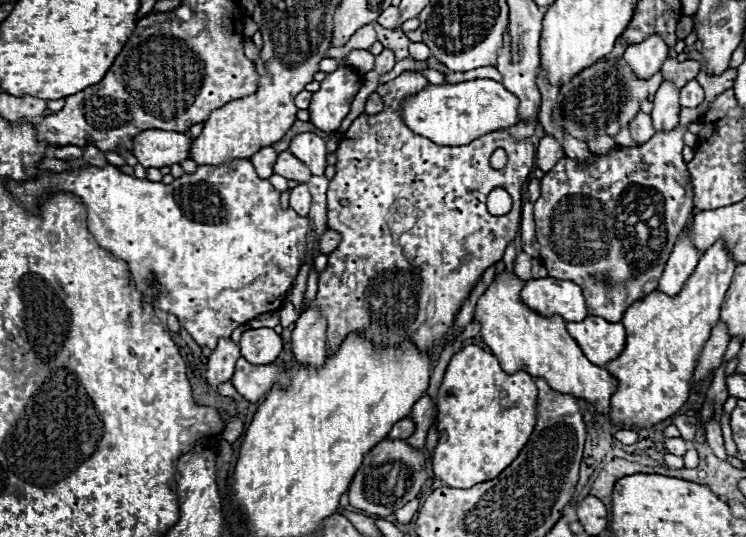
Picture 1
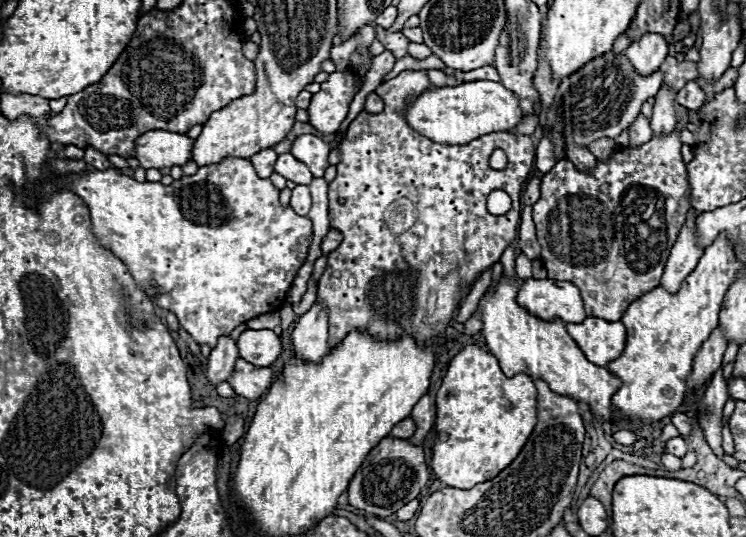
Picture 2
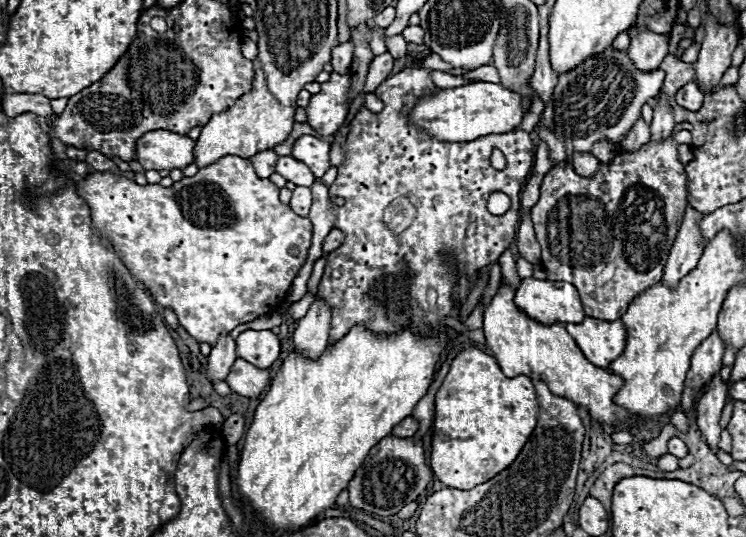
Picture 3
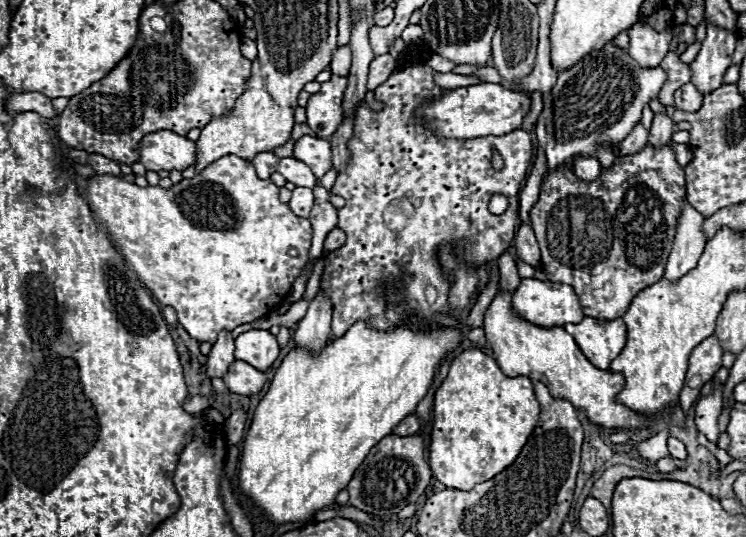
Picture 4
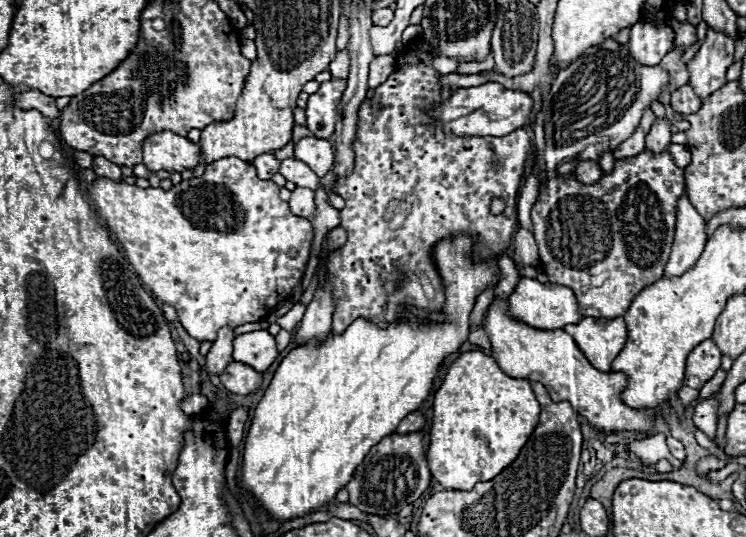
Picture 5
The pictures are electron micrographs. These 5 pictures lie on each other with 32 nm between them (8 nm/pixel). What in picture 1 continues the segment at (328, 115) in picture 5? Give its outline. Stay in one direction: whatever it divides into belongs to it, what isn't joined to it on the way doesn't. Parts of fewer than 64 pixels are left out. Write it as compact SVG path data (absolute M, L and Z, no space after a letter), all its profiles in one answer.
M352 66L338 68L320 82L320 90L310 100L310 122L322 132L336 132L346 118L352 96L362 86L362 76Z

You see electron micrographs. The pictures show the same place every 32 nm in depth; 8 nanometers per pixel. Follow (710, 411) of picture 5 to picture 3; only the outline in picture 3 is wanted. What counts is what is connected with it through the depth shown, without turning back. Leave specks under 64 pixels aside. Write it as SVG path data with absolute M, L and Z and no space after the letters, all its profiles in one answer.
M716 374L710 382L710 390L696 404L696 424L700 432L706 436L708 444L714 446L716 450L722 432L718 420L724 404L726 404L726 382L722 382L720 376Z

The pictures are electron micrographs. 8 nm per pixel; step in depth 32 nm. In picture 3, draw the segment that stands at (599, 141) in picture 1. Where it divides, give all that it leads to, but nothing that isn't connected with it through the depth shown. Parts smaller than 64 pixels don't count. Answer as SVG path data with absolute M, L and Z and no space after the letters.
M602 140L600 144L594 144L592 154L594 154L602 164L610 164L612 158L614 158L614 150L616 150L616 144L612 144L612 142L608 142L608 140Z

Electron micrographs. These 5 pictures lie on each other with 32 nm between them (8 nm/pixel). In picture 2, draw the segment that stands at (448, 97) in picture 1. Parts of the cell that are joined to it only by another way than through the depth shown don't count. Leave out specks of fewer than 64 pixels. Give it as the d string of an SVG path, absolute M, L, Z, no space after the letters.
M476 80L460 86L432 88L420 94L408 108L406 120L416 132L440 144L468 144L492 132L508 132L522 120L520 98L506 90L500 82Z

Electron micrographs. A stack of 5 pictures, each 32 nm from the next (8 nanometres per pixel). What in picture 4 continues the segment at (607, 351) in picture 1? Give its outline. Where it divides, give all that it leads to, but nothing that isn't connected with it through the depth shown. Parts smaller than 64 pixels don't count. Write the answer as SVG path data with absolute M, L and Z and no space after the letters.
M584 318L580 324L566 324L566 332L574 336L586 358L600 370L608 370L610 362L626 344L626 324L622 318L616 318L614 322Z

